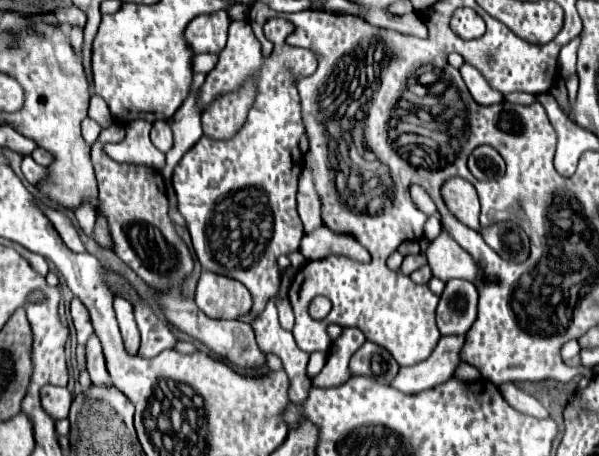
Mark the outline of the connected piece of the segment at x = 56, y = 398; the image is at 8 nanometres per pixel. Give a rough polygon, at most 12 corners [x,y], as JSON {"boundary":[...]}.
{"boundary":[[42,387],[42,407],[66,419],[72,405],[68,387]]}

